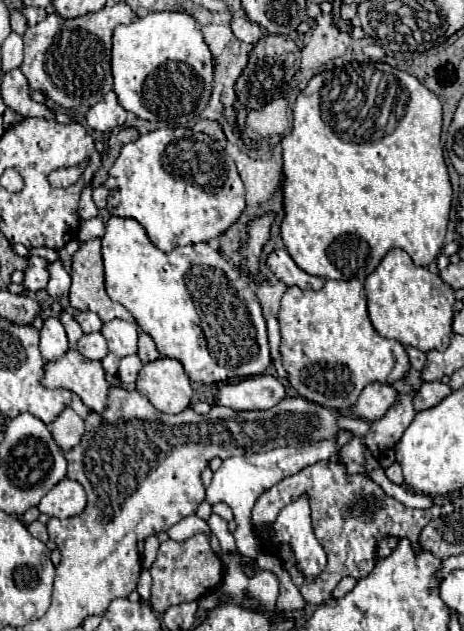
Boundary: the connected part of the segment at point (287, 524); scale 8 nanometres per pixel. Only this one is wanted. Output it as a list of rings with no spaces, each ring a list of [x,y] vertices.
[[[300,496],[296,502],[284,506],[274,522],[274,530],[274,540],[288,542],[296,554],[298,568],[314,580],[326,566],[326,554],[312,532],[308,496]]]

